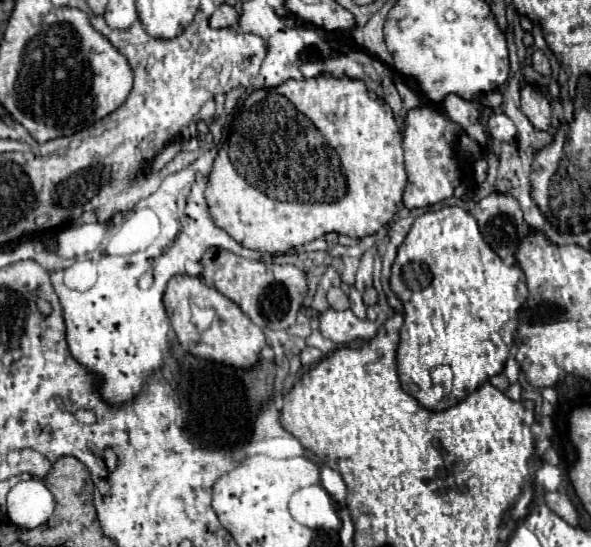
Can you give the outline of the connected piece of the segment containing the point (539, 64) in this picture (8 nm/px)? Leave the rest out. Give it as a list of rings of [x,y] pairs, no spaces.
[[[536,50],[534,56],[532,56],[532,68],[542,74],[542,76],[548,76],[550,74],[550,64],[548,64],[548,58],[544,56],[544,52]]]

